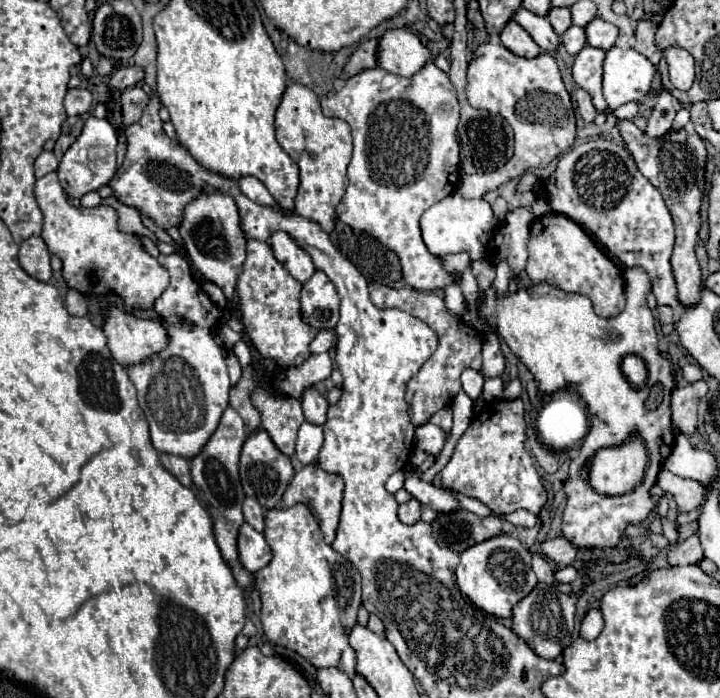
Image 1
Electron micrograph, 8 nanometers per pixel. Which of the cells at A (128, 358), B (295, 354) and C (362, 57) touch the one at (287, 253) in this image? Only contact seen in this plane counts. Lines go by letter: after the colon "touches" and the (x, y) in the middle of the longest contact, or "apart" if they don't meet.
A: apart
B: touches (282, 264)
C: apart

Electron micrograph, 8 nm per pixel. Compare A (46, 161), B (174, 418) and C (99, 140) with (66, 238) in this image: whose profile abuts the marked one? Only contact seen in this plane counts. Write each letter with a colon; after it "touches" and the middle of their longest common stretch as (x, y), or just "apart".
A: touches (46, 174)
B: touches (168, 283)
C: touches (61, 184)

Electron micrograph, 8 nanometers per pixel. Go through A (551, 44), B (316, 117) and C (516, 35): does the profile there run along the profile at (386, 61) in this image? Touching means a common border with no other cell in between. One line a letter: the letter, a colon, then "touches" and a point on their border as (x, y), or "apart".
A: apart
B: apart
C: apart

